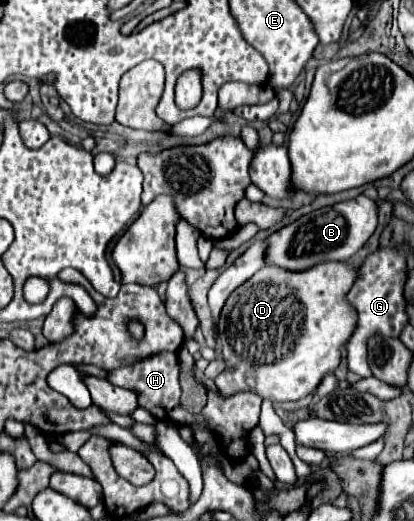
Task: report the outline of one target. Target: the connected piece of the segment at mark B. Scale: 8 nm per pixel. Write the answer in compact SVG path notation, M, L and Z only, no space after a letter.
M358 195L356 199L312 211L298 221L274 231L270 237L264 239L264 261L266 265L274 265L286 271L306 271L326 261L348 261L368 241L376 225L376 203L366 195Z

